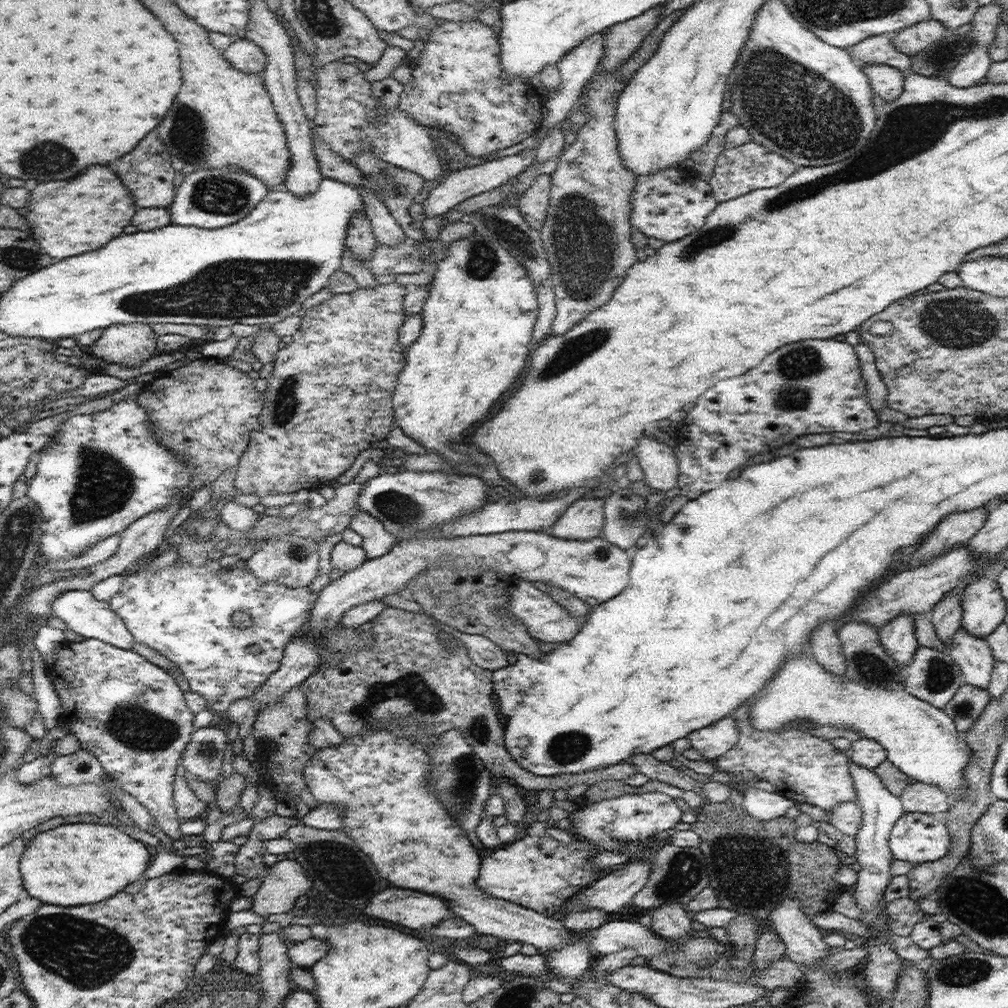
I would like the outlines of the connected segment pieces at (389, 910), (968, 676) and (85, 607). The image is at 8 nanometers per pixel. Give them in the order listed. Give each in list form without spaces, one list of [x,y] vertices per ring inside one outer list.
[[[388,888],[372,898],[370,908],[366,906],[366,914],[382,920],[386,918],[388,922],[408,928],[427,931],[435,924],[440,924],[441,920],[452,916],[453,910],[448,906],[440,896],[404,888]]]
[[[961,626],[952,637],[947,650],[960,667],[965,684],[987,688],[995,658],[985,638],[972,636]]]
[[[67,590],[61,593],[62,596],[58,596],[50,606],[51,616],[61,618],[67,624],[67,628],[81,634],[84,638],[97,638],[118,648],[133,650],[136,642],[132,633],[128,630],[122,618],[112,611],[109,603],[94,598],[89,590]]]

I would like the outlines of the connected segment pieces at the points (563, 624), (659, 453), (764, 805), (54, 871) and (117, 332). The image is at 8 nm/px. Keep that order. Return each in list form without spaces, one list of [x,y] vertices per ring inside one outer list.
[[[518,579],[508,588],[510,607],[513,615],[526,627],[532,638],[544,642],[564,643],[573,639],[581,626],[580,619],[572,616],[564,607],[557,604],[549,594],[540,592],[532,582]]]
[[[642,436],[636,456],[644,471],[643,480],[653,491],[667,492],[677,487],[678,459],[670,446]]]
[[[741,787],[743,808],[758,820],[772,820],[786,814],[796,802],[780,792],[768,792],[755,787]]]
[[[104,822],[63,823],[38,834],[26,846],[19,862],[24,888],[32,898],[58,906],[80,906],[108,900],[128,884],[144,877],[149,867],[146,844]]]
[[[114,323],[103,329],[100,338],[86,352],[106,362],[141,366],[156,355],[157,335],[146,323]]]

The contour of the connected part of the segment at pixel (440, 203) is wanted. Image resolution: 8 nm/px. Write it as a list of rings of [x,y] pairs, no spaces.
[[[537,148],[526,149],[521,153],[511,156],[486,160],[486,163],[482,165],[466,167],[460,171],[452,171],[444,182],[437,184],[436,188],[430,190],[428,199],[423,203],[426,217],[430,218],[444,215],[462,201],[468,200],[482,192],[490,192],[491,190],[498,188],[501,184],[508,182],[510,178],[516,177],[518,174],[524,172],[526,168],[535,162],[536,157]]]

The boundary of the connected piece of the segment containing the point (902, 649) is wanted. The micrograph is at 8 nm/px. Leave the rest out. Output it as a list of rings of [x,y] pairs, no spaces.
[[[898,615],[879,629],[881,645],[897,665],[906,670],[919,647],[915,633],[915,615]]]

